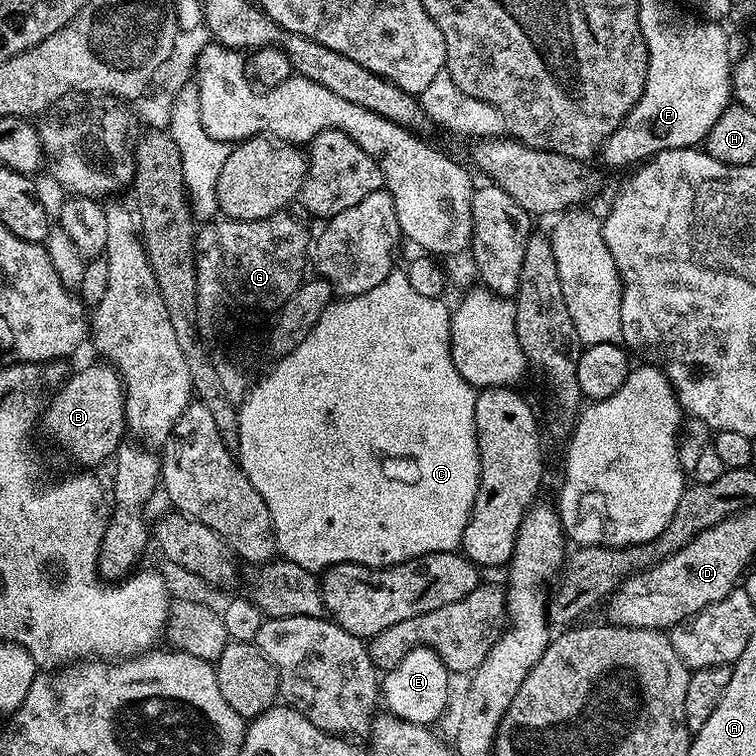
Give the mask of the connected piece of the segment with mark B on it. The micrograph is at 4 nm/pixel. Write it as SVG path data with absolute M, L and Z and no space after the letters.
M107 362L96 363L100 364L88 364L85 366L85 368L78 369L77 372L65 382L64 386L60 390L60 393L58 393L57 396L53 398L52 405L50 405L49 408L47 405L47 407L45 407L42 412L42 428L44 424L45 434L48 435L49 438L52 439L62 451L69 452L69 454L72 455L78 463L85 464L85 466L88 467L85 469L88 470L92 470L92 467L94 467L95 464L102 463L103 460L107 458L107 456L108 459L115 457L117 448L126 440L126 421L124 419L124 382L120 379L120 373L117 372L111 364Z

